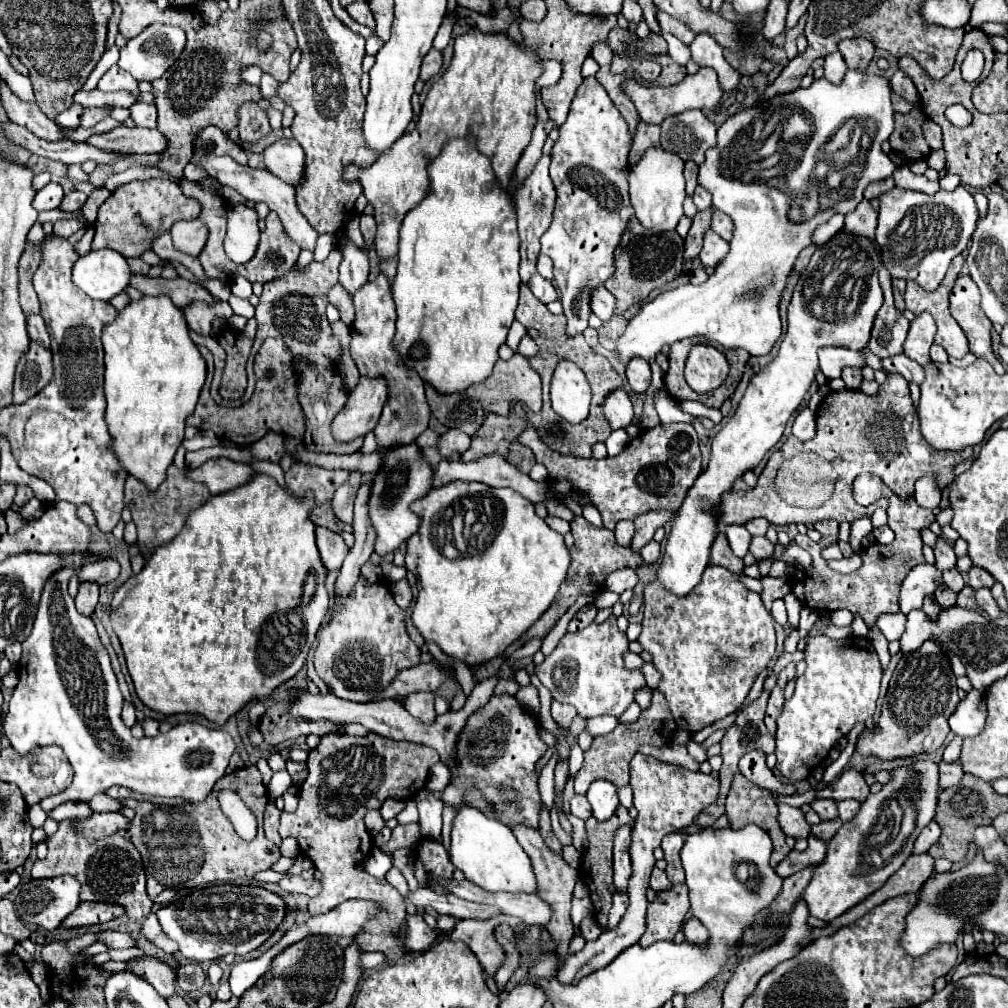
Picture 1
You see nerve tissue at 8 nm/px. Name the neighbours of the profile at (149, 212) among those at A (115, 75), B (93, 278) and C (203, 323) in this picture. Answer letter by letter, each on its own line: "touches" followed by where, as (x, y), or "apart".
A: apart
B: touches (110, 248)
C: apart

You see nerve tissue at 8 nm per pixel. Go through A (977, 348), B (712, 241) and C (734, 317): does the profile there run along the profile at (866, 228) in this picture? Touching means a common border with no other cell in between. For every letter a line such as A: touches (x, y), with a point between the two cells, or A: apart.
A: apart
B: apart
C: touches (856, 206)

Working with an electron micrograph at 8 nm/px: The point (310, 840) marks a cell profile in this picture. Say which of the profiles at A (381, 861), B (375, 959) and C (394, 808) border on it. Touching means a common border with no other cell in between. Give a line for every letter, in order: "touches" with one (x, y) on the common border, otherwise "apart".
A: touches (372, 875)
B: touches (379, 951)
C: touches (393, 798)

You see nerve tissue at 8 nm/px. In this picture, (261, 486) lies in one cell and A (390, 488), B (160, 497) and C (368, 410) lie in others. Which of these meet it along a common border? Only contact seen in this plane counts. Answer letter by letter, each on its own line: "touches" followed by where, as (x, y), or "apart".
A: apart
B: touches (180, 530)
C: apart

